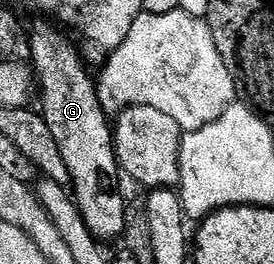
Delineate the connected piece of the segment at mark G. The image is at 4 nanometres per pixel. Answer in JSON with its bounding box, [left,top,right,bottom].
[29,25,127,242]

